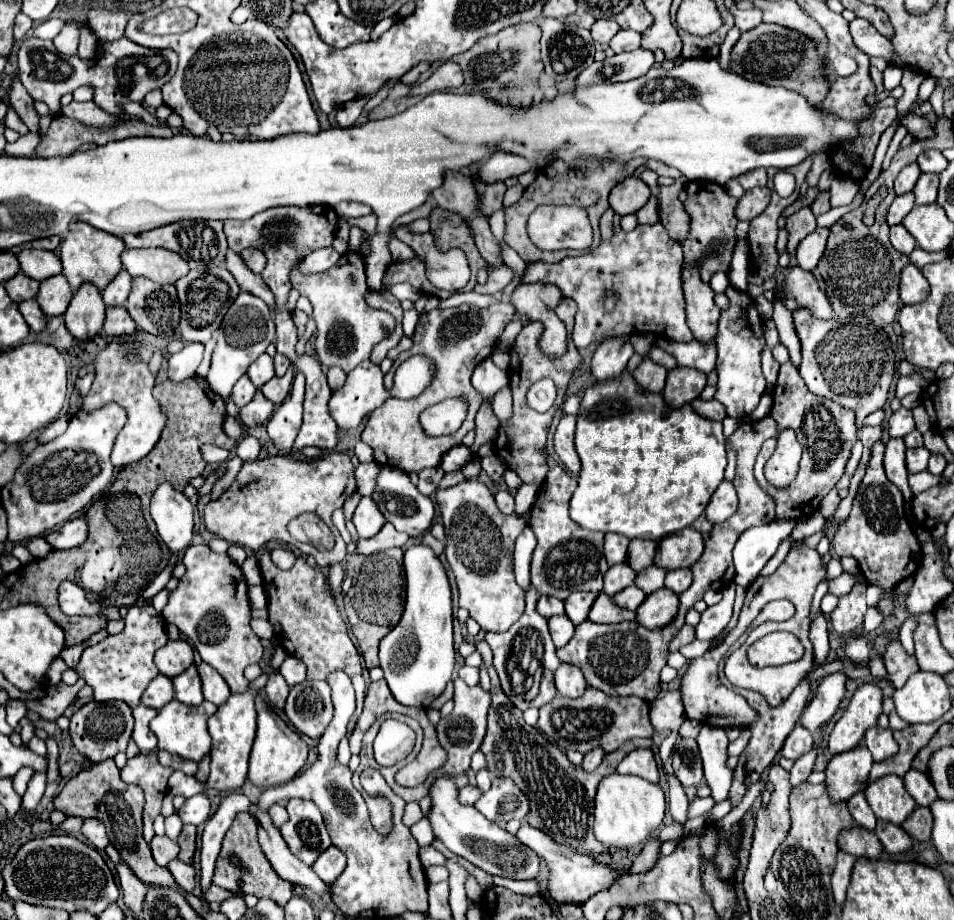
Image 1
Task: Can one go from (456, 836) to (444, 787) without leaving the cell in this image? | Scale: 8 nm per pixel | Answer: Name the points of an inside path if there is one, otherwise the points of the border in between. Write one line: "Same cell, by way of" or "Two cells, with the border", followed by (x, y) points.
Same cell, by way of (448, 812)

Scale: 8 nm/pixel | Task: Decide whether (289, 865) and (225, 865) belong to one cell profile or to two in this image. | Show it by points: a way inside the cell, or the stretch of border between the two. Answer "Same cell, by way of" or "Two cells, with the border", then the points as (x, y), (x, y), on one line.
Two cells, with the border (249, 811), (258, 821), (258, 840), (262, 852), (266, 855), (273, 871), (282, 880), (287, 880), (293, 885)

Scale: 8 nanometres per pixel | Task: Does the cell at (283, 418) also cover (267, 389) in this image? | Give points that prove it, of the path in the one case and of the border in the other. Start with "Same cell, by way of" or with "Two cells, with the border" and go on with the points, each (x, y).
Two cells, with the border (276, 406), (282, 404), (282, 402), (284, 402), (284, 400), (289, 396), (293, 384), (294, 370)

